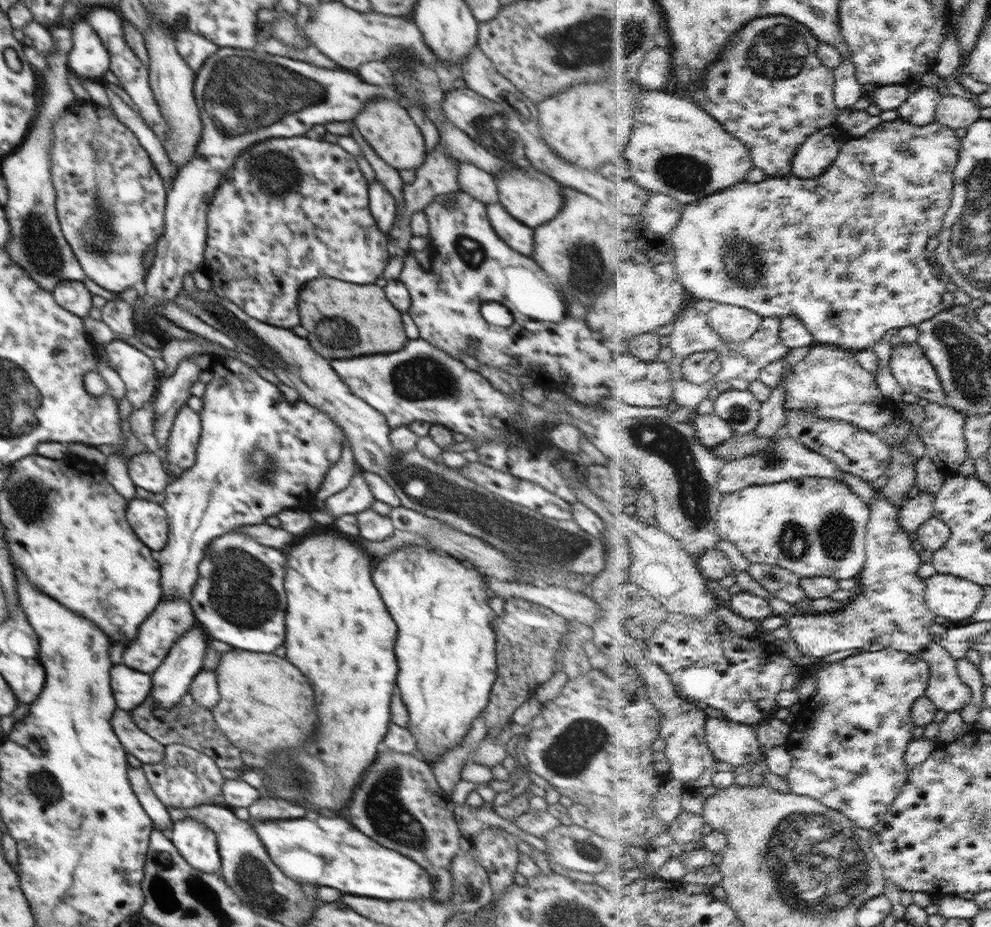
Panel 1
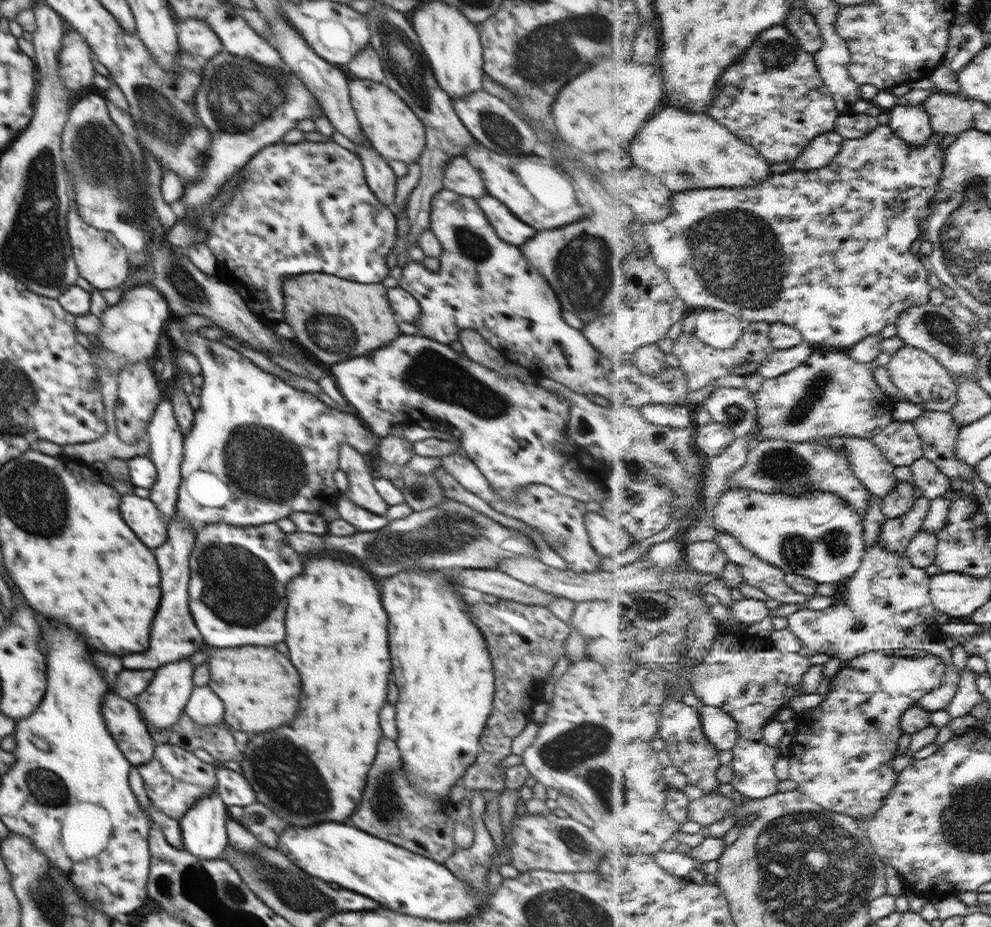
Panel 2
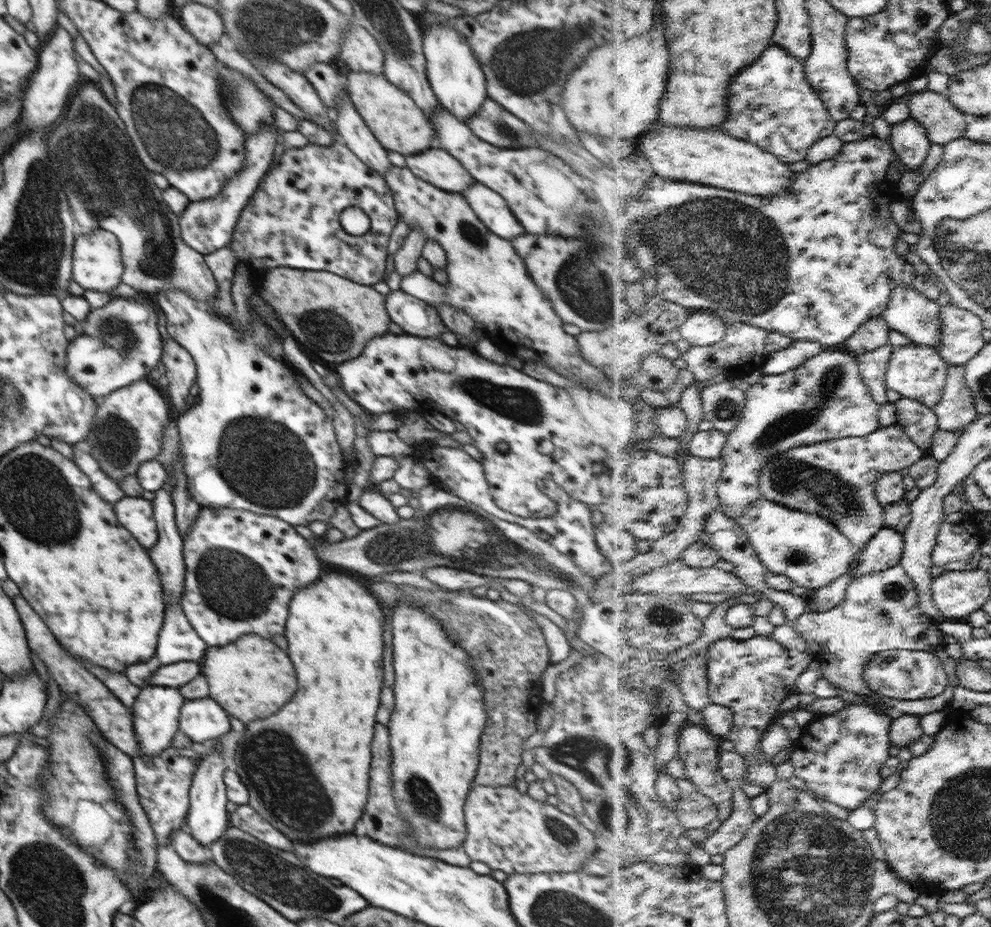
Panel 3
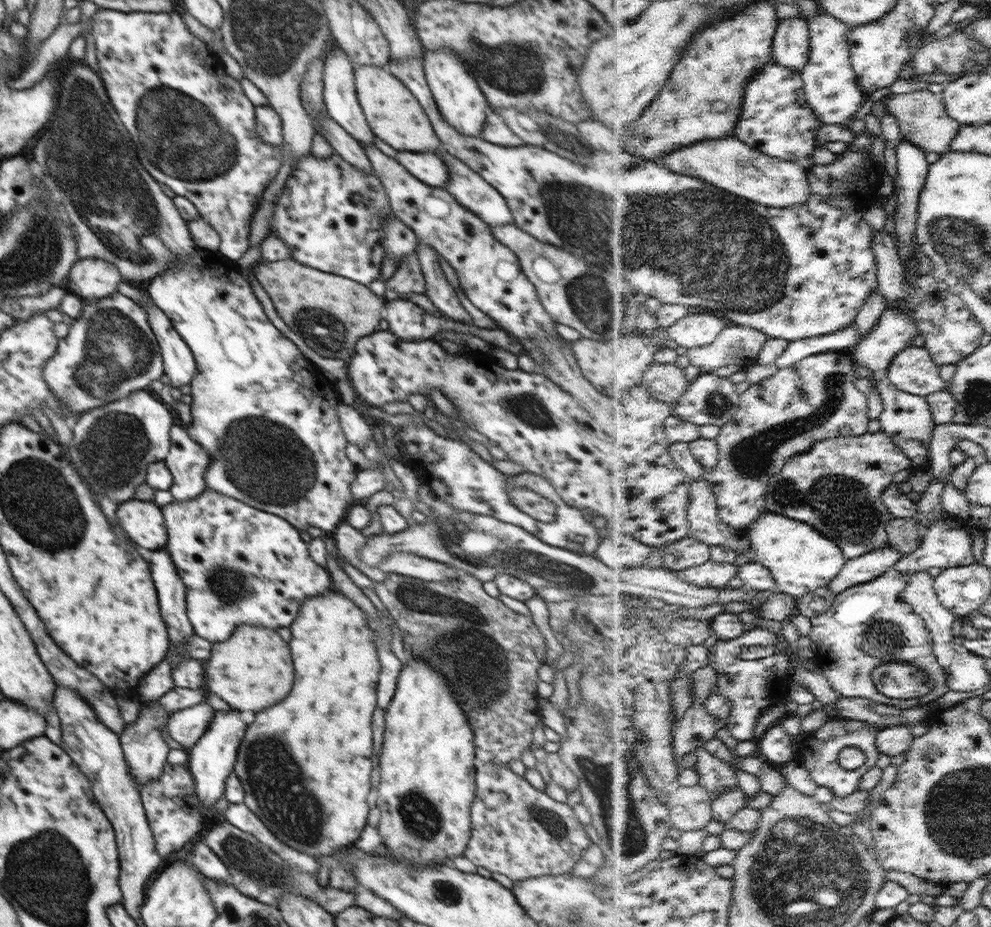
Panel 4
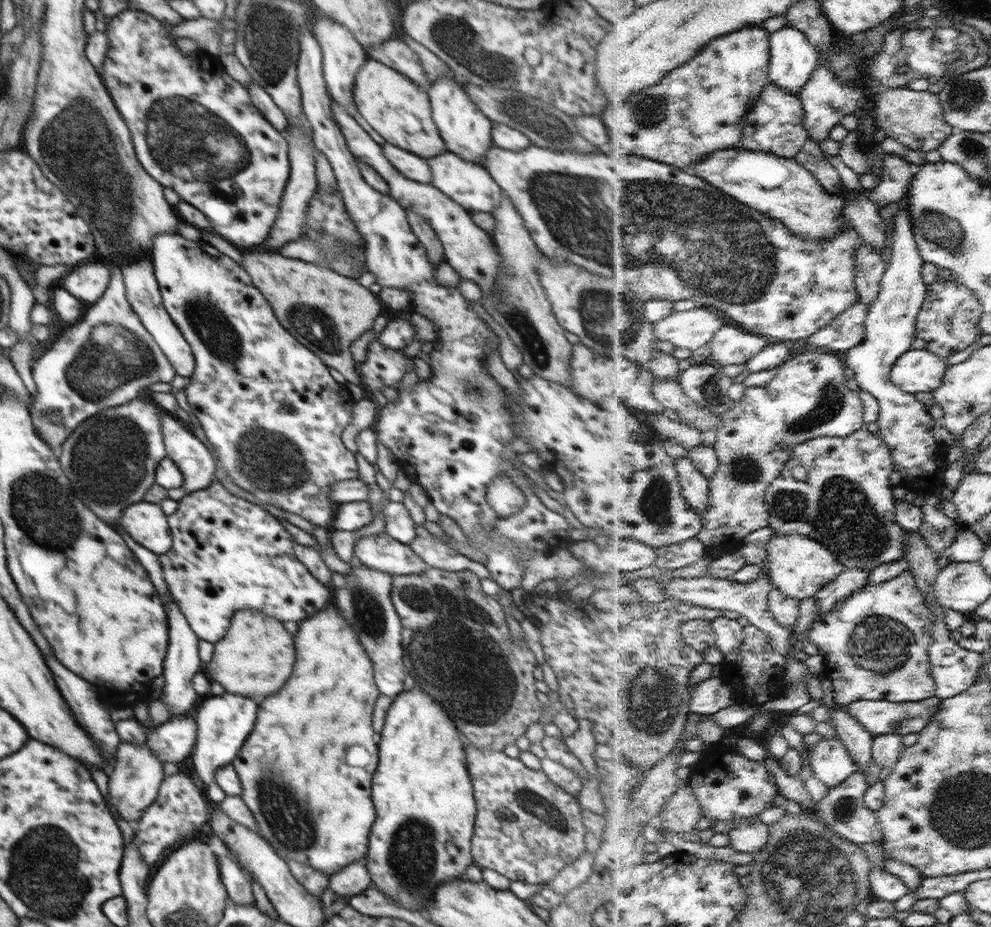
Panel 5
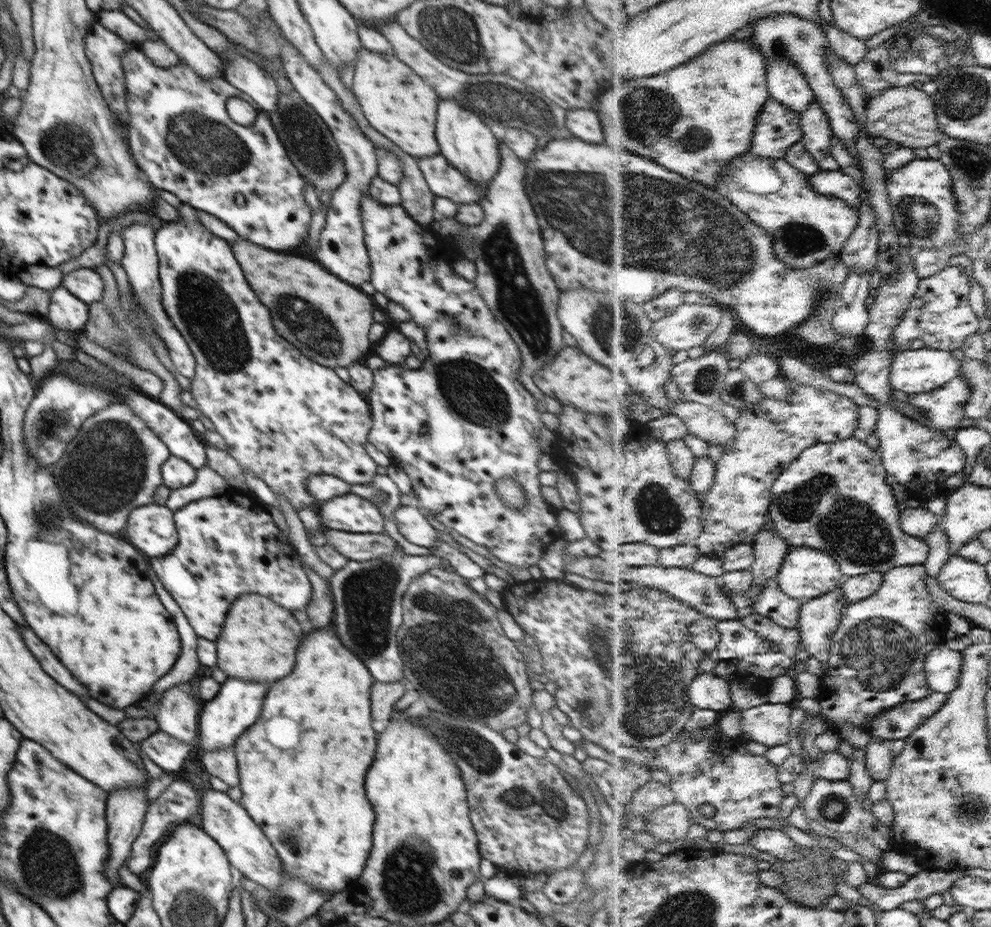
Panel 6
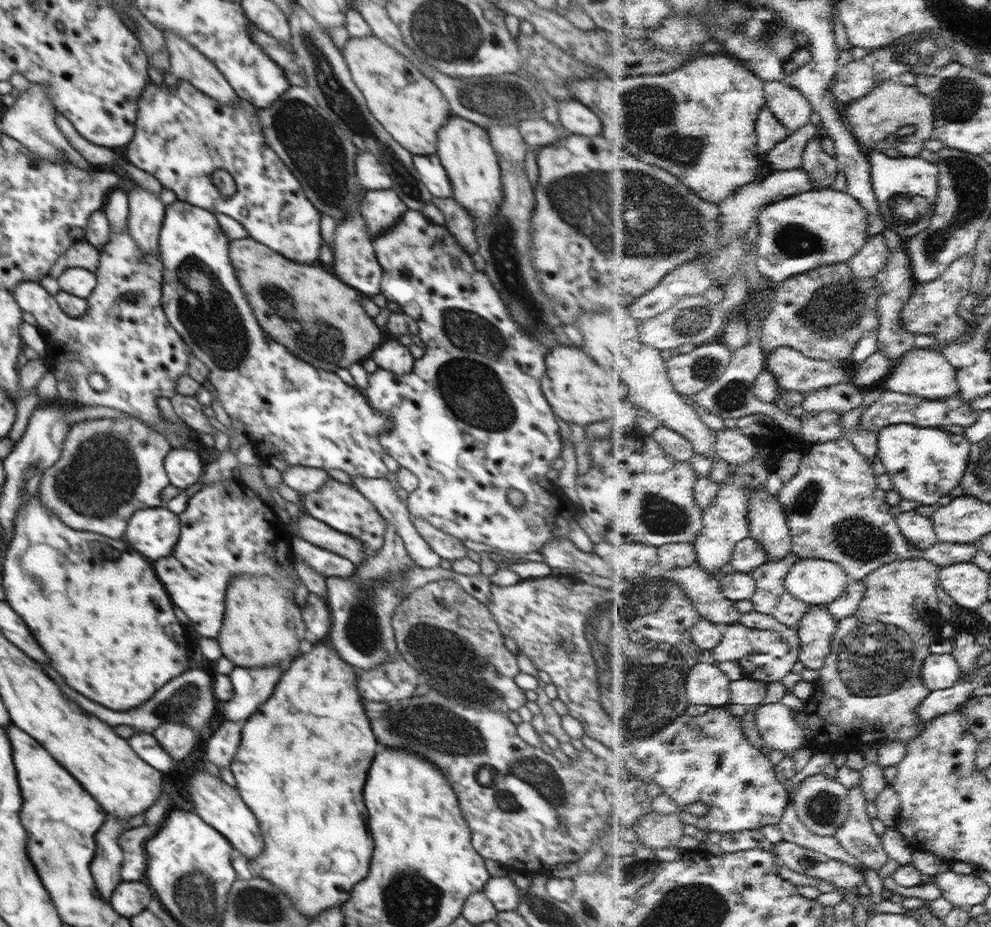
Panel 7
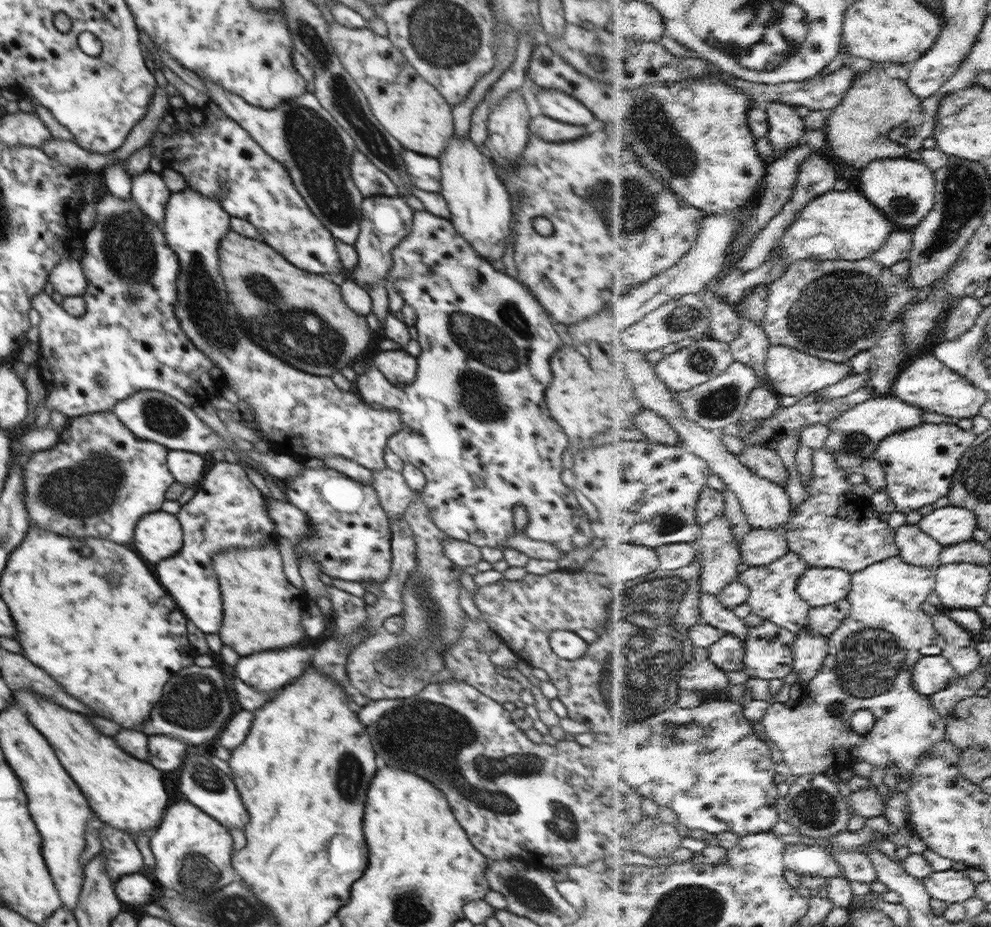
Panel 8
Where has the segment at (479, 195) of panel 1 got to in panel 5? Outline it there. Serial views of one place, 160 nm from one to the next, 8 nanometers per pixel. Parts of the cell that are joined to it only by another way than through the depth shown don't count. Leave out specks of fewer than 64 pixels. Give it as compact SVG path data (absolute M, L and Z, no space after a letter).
M383 144L382 150L385 157L402 176L431 184L431 170L426 158L420 158L392 144Z

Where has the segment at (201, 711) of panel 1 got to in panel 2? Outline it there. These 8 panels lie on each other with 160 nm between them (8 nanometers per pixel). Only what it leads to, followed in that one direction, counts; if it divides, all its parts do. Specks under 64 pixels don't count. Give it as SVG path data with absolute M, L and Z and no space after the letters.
M185 711L169 729L156 729L144 717L141 716L141 719L156 744L170 743L189 752L204 749L218 764L226 761L239 763L246 754L245 750L238 746L226 724L200 726L194 723Z

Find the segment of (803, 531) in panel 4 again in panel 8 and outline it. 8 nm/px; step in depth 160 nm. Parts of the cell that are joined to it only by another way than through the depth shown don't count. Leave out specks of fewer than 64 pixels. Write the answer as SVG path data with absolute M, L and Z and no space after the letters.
M814 566L800 579L800 594L813 606L832 605L849 598L854 573L844 568Z

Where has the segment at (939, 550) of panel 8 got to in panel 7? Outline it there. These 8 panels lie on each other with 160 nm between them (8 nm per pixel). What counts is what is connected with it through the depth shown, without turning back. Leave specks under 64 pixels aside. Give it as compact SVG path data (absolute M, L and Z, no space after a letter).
M911 511L900 513L897 518L904 534L917 548L928 550L941 541L932 516Z

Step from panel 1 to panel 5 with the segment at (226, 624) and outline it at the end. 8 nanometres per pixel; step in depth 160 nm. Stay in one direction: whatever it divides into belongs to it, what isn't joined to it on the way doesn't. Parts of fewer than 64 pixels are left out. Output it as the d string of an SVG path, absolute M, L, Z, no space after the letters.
M216 478L206 488L186 494L182 501L178 501L177 510L173 514L168 515L167 519L173 543L172 548L166 554L159 555L164 580L166 581L171 596L173 596L182 614L186 617L190 628L192 628L196 636L201 640L211 643L218 642L223 635L223 630L228 629L228 622L226 622L226 620L228 620L230 616L233 616L237 610L254 609L264 612L264 614L268 616L273 616L276 620L283 623L287 620L294 620L296 622L298 622L298 620L304 620L310 616L314 616L320 609L328 605L328 598L333 594L333 589L326 584L322 584L306 566L299 561L299 558L293 553L293 546L294 543L296 543L295 539L290 532L284 528L281 521L257 504L252 504L252 502L247 502L242 498L233 496Z

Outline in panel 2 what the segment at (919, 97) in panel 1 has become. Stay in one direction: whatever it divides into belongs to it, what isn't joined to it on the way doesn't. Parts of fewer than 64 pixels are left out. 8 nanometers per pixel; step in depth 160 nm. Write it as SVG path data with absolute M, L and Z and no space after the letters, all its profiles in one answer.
M925 103L898 104L890 113L889 123L904 140L915 143L915 146L926 146L935 136L931 116Z

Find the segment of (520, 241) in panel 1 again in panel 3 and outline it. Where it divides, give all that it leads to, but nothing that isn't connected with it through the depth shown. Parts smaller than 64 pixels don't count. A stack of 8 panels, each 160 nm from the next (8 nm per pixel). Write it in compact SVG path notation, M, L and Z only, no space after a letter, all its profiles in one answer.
M474 181L461 192L461 195L472 207L476 217L493 234L508 241L526 234L524 227L516 220L507 202L495 190Z

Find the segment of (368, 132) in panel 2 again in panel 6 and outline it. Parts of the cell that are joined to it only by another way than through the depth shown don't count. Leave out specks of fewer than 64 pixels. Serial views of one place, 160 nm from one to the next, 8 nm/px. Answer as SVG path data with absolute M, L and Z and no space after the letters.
M360 47L355 56L352 90L368 122L404 152L418 156L439 153L435 135L439 94L395 55Z

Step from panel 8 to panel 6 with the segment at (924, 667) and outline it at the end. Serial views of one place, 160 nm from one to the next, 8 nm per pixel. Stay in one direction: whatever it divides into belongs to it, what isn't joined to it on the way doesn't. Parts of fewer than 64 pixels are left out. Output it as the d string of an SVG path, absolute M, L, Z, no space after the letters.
M938 645L927 658L927 675L931 687L939 693L951 695L959 689L963 678L963 651Z

